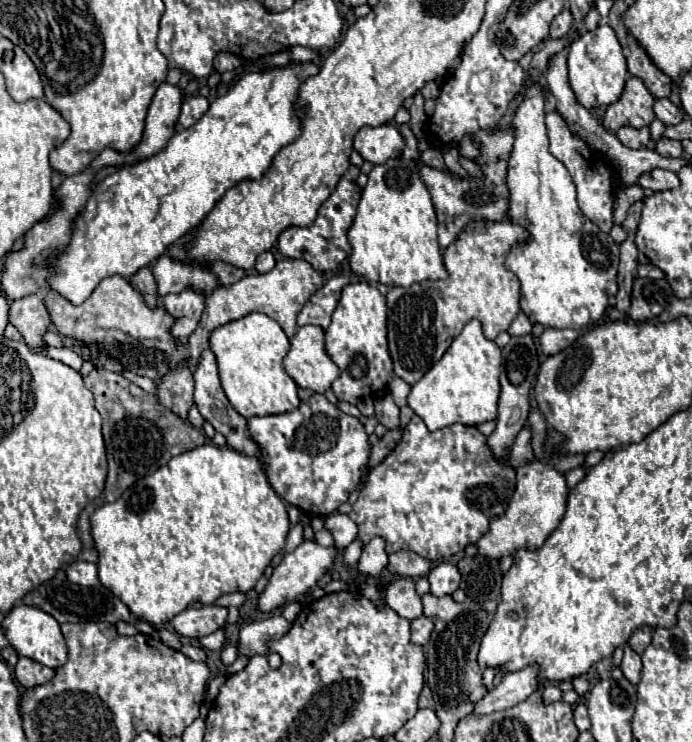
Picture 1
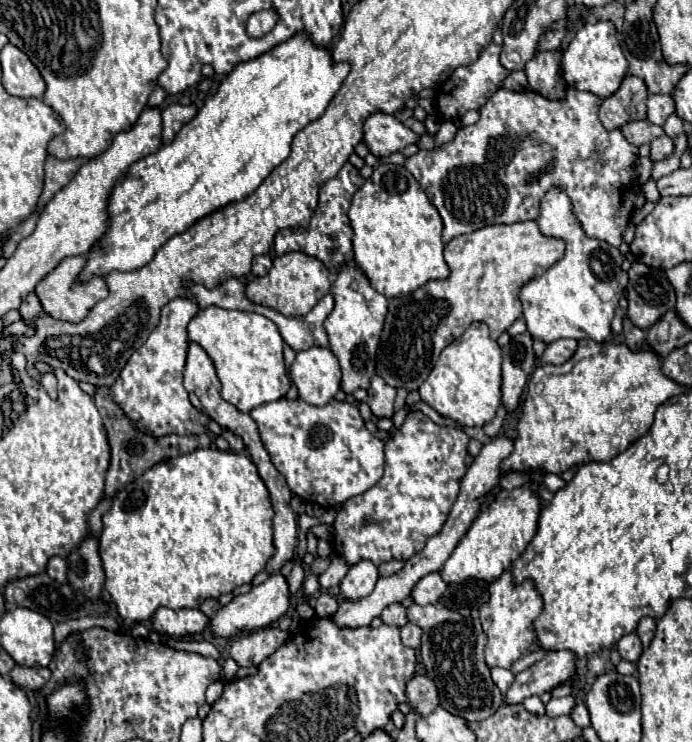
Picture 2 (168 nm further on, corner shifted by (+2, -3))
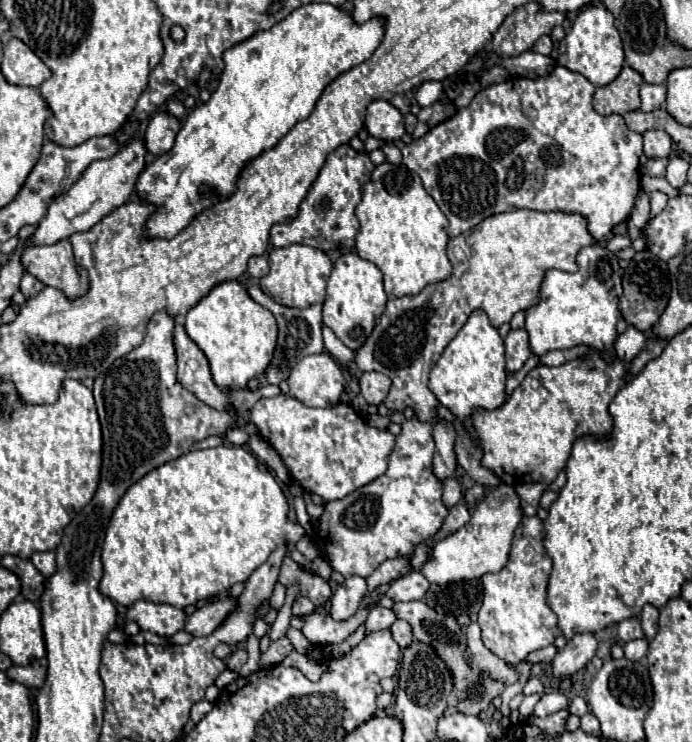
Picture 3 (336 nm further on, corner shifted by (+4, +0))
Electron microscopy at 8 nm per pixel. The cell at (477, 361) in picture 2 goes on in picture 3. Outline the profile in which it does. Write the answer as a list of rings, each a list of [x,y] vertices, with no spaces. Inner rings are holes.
[[[476,310],[470,314],[468,322],[444,348],[442,356],[430,370],[428,388],[442,406],[446,406],[456,418],[464,420],[474,410],[494,410],[502,406],[504,384],[506,384],[504,342],[498,330],[490,326],[488,316],[482,310]]]

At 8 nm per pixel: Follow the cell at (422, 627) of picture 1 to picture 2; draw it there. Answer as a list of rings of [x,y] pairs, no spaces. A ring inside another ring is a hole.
[[[406,623],[402,629],[400,629],[400,639],[406,647],[412,647],[412,649],[418,649],[420,647],[420,627],[416,627],[414,623]]]

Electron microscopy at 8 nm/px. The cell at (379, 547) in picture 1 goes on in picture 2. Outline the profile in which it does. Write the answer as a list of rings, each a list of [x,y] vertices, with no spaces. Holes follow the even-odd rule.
[[[360,561],[348,569],[346,577],[340,583],[340,597],[348,601],[362,599],[372,593],[378,581],[378,569],[372,561]]]

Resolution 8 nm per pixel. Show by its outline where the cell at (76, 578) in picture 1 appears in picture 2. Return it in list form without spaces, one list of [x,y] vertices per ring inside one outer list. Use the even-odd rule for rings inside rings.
[[[52,557],[46,565],[46,573],[52,575],[52,579],[56,579],[58,583],[66,583],[66,561],[62,557]]]

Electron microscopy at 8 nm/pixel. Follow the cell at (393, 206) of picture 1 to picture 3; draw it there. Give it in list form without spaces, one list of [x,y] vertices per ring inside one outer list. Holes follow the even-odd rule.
[[[380,164],[374,168],[370,182],[362,192],[362,200],[356,206],[356,218],[360,222],[360,230],[356,234],[356,252],[360,258],[376,264],[384,274],[384,292],[388,296],[406,296],[418,294],[426,284],[434,284],[438,280],[446,280],[452,272],[450,260],[446,256],[446,242],[448,242],[448,220],[436,206],[430,194],[422,188],[418,176],[410,174],[406,166],[394,164]]]

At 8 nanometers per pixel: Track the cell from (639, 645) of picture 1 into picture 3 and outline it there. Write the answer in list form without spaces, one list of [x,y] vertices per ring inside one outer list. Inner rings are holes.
[[[646,604],[638,618],[640,618],[640,624],[642,624],[642,630],[644,630],[646,638],[652,640],[656,636],[656,630],[658,630],[658,610],[654,606]]]

